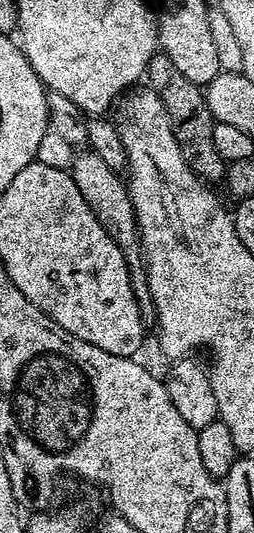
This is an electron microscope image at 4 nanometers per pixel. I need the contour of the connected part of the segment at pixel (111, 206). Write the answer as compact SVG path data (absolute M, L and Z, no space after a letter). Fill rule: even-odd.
M89 148L80 149L76 153L75 158L71 161L69 173L71 179L77 184L77 192L81 192L81 196L85 196L85 204L89 204L89 208L93 208L93 216L97 216L101 228L105 228L105 232L109 232L109 236L113 236L117 248L121 248L131 273L133 292L139 305L143 325L147 328L154 327L156 325L155 305L153 296L149 292L147 268L143 264L143 251L139 249L139 229L124 175L118 170L109 168L109 164L105 164L105 160L101 160L101 156L97 156L97 152L93 152Z

